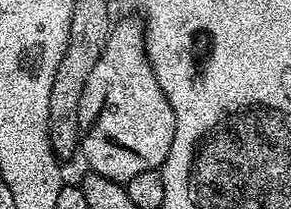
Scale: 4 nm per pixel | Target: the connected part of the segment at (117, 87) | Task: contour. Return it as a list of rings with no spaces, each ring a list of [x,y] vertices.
[[[123,19],[120,23],[118,20],[112,26],[105,41],[105,49],[101,49],[101,57],[97,57],[97,65],[93,65],[89,81],[85,81],[79,106],[79,147],[81,155],[83,151],[88,165],[91,166],[88,168],[96,175],[109,177],[124,185],[137,177],[137,173],[159,171],[162,168],[173,145],[175,132],[173,109],[165,93],[161,93],[161,85],[157,85],[157,77],[147,56],[144,24],[136,19]]]

